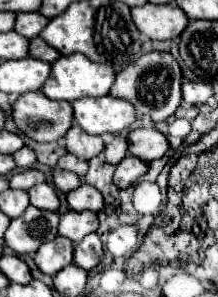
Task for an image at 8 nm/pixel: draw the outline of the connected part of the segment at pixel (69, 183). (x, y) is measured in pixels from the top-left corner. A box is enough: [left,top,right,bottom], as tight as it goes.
[53,169,81,193]

